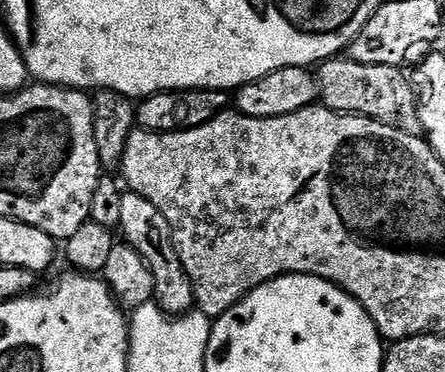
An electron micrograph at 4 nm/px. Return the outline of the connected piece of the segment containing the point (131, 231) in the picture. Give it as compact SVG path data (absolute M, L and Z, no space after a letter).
M128 190L121 201L121 221L118 230L123 231L122 238L138 249L147 259L153 269L155 277L154 302L168 312L175 315L185 315L196 306L195 291L191 287L191 279L185 273L183 262L179 260L179 254L175 243L171 239L171 226L165 221L165 213L157 209L157 205L145 197Z

